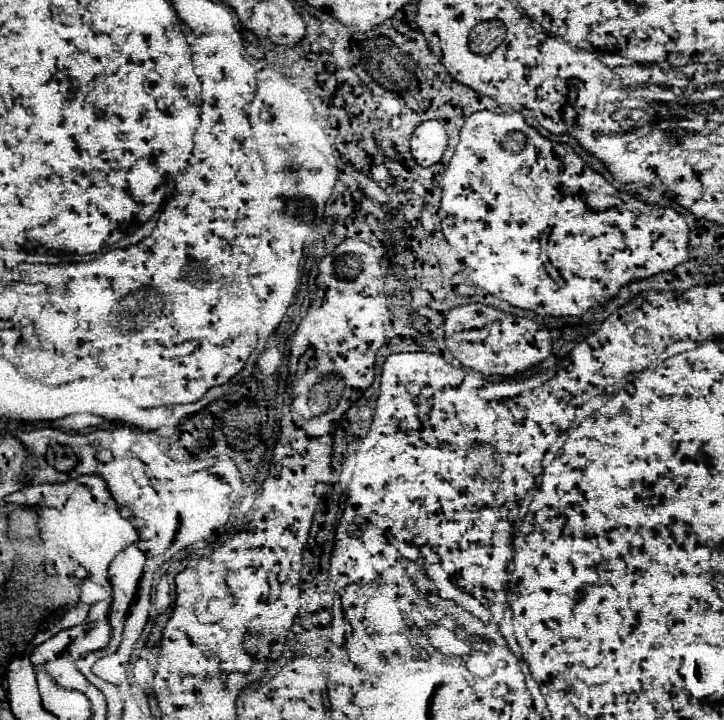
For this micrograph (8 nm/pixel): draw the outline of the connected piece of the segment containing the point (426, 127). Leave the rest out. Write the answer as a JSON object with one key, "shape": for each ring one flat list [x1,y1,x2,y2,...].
{"shape":[[427,120,415,128,411,138,411,154,419,166,433,166,441,162,447,148,447,134,439,120]]}

